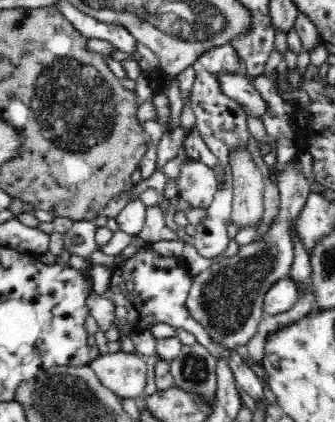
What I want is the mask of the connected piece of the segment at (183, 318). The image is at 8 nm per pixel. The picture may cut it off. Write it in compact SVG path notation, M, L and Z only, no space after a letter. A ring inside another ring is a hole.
M143 251L139 253L132 261L117 264L111 272L110 282L105 296L115 303L115 325L124 328L121 336L129 333L146 330L147 326L155 322L165 322L173 327L184 328L187 332L194 334L197 341L203 343L213 356L219 355L229 359L229 365L236 378L237 385L241 386L245 393L249 395L256 404L261 405L264 402L264 386L255 377L255 374L249 365L235 352L228 352L214 344L209 338L207 331L195 322L187 312L185 301L189 294L192 283L192 277L187 272L183 261L174 256L163 256L154 251Z

